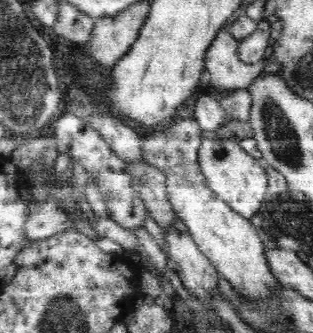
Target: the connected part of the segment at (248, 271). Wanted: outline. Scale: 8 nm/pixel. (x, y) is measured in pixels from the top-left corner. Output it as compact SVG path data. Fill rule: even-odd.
M172 120L168 128L154 134L144 134L140 149L143 160L164 172L164 188L174 214L184 222L191 237L202 254L216 267L219 276L228 280L243 295L250 299L266 299L271 286L277 280L267 264L264 243L249 219L234 212L227 202L218 197L207 185L201 171L198 150L202 146L203 130L195 120Z

